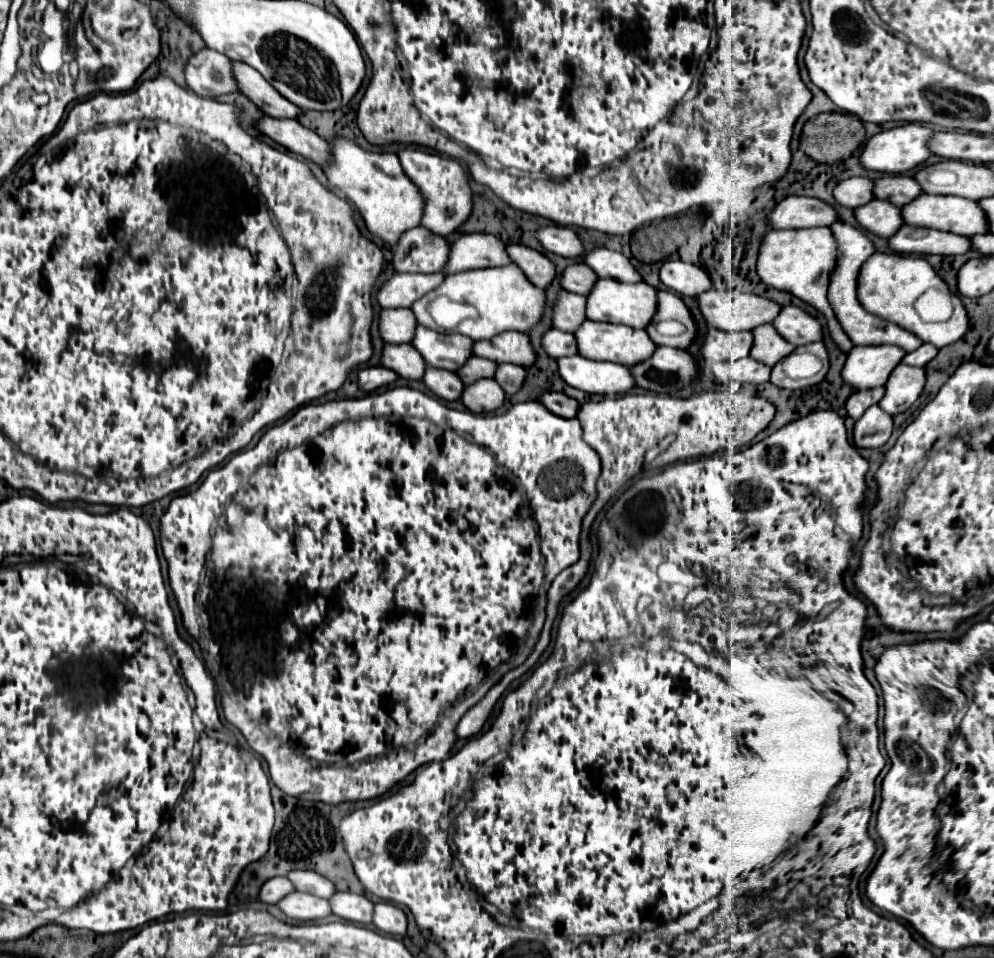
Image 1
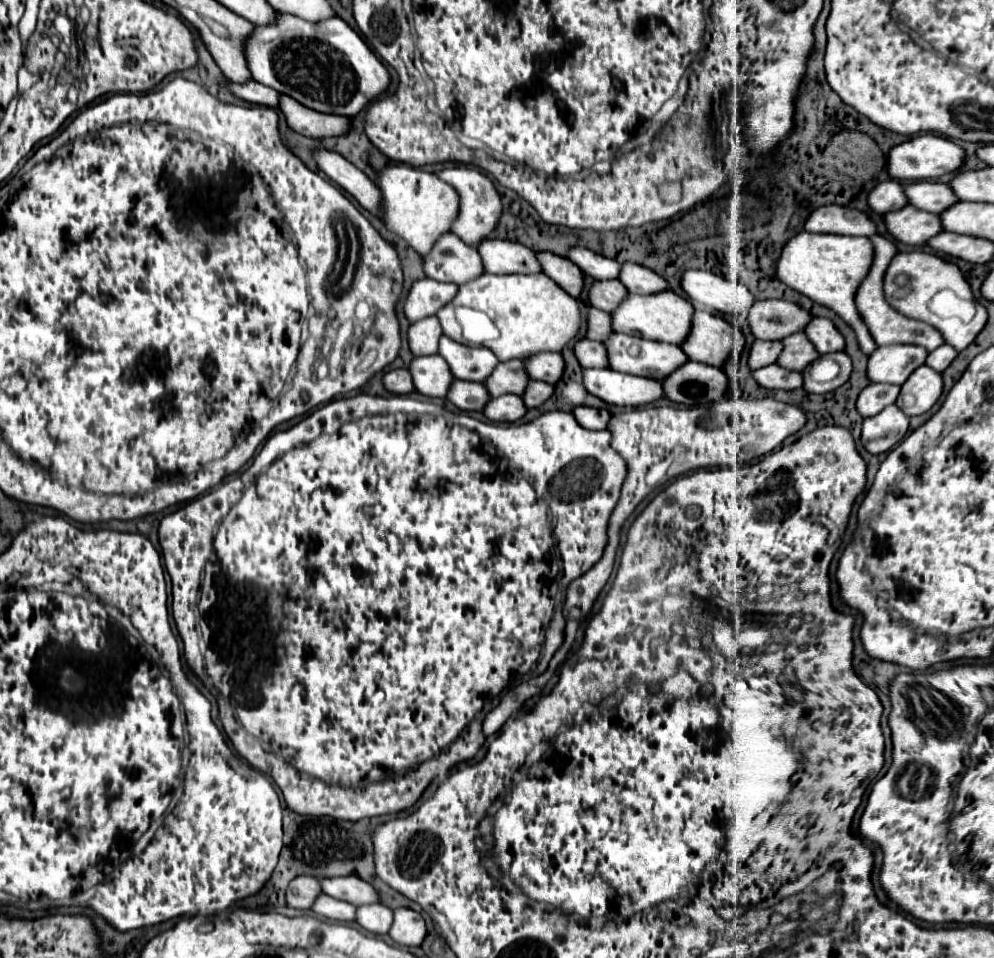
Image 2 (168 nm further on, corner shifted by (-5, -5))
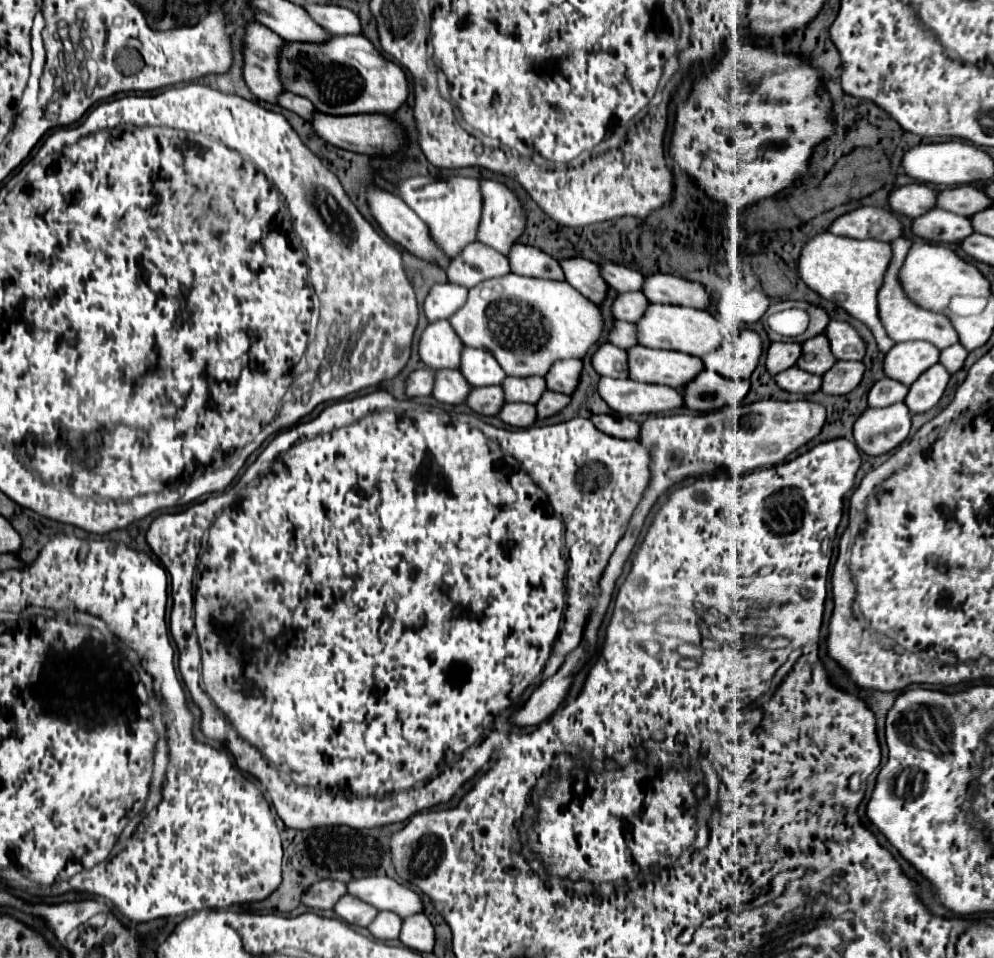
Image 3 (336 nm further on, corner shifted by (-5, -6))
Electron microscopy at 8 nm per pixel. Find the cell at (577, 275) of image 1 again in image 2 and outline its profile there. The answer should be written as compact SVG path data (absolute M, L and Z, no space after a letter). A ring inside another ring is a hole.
M618 279L594 281L588 291L588 301L592 307L610 313L614 307L618 307L618 303L624 299L626 293L628 293L626 287Z

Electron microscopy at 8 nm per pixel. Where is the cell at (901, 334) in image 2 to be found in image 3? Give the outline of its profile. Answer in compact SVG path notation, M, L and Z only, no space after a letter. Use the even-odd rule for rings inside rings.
M898 238L898 240L892 242L894 258L892 258L892 264L890 264L890 268L888 268L888 272L886 272L884 286L882 286L880 292L878 292L880 320L882 320L888 336L890 336L892 340L896 340L896 342L926 340L926 342L932 342L936 348L944 350L944 348L948 348L948 346L952 346L952 344L956 344L956 342L960 340L960 338L958 338L958 332L956 332L954 326L952 326L952 322L950 322L942 312L924 310L924 308L920 308L918 304L914 304L914 302L906 296L906 292L904 292L900 280L898 280L898 272L900 272L904 260L906 260L906 254L908 254L910 246L912 246L912 240L908 240L908 238Z

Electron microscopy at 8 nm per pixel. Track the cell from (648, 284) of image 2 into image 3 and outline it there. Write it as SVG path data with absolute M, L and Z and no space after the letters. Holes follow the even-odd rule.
M652 274L646 276L644 296L652 304L676 304L676 306L694 306L708 310L710 292L700 282L690 282L672 274Z

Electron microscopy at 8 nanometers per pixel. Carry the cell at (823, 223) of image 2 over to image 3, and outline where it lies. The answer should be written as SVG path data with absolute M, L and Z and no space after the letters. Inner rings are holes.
M864 206L832 222L830 232L848 238L872 238L872 240L892 242L902 236L904 226L892 210Z

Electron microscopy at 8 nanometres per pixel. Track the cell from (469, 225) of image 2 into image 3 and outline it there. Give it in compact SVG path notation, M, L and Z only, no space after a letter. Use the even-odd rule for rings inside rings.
M482 180L484 210L478 240L508 254L526 230L526 212L516 194L494 180Z

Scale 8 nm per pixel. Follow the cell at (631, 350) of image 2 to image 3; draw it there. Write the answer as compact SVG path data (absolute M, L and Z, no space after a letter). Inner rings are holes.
M634 346L628 350L630 378L646 384L666 384L682 388L698 370L704 370L702 360L684 352L652 350L646 346Z

